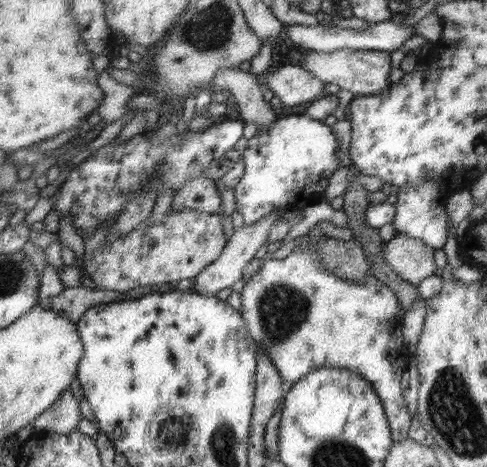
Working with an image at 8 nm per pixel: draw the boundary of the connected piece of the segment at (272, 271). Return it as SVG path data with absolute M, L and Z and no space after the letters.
M295 250L295 252L293 251L292 254L284 258L284 260L268 260L268 262L262 265L255 275L247 279L242 292L240 292L240 296L240 313L243 314L243 318L247 322L251 337L255 339L260 349L264 349L264 351L270 355L271 361L275 363L275 367L279 370L280 376L284 379L284 382L290 383L291 385L296 384L302 381L308 373L318 370L319 368L342 368L355 371L356 374L363 375L365 379L368 379L368 382L371 382L371 385L382 399L388 418L391 419L392 438L394 438L394 441L409 438L408 430L410 428L411 418L410 412L408 412L408 406L406 406L406 398L404 398L401 376L404 374L404 369L407 368L407 357L411 356L411 354L408 352L408 346L404 343L403 339L400 301L398 301L398 297L396 297L396 294L392 292L390 287L386 286L386 284L380 282L380 280L372 275L364 277L364 281L358 281L358 283L356 283L356 281L344 281L343 278L324 269L324 267L321 266L320 258L316 258L316 255L314 255L314 251Z

